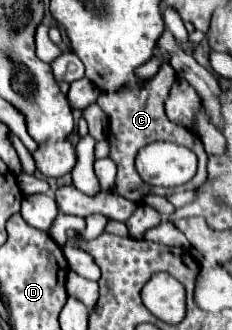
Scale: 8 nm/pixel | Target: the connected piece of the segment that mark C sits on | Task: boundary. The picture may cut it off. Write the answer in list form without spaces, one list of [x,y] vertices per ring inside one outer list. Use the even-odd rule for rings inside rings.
[[[164,62],[164,64],[160,66],[160,70],[158,70],[152,78],[140,82],[138,86],[124,88],[124,90],[120,90],[120,92],[101,93],[96,101],[102,110],[108,114],[108,118],[110,118],[110,128],[108,128],[110,134],[108,134],[108,136],[110,136],[110,140],[112,140],[112,136],[114,136],[114,144],[116,144],[116,150],[110,150],[110,158],[118,164],[118,176],[116,176],[114,192],[116,192],[118,196],[124,196],[124,198],[136,202],[136,204],[140,204],[140,202],[142,202],[142,196],[148,194],[148,192],[164,196],[164,194],[170,194],[170,192],[196,190],[198,186],[202,186],[202,184],[206,182],[206,160],[208,160],[208,156],[206,156],[206,152],[204,152],[204,146],[202,146],[200,138],[198,138],[196,134],[192,134],[190,130],[184,130],[182,126],[172,124],[172,122],[168,120],[168,116],[166,116],[166,110],[164,110],[164,102],[166,102],[168,92],[170,92],[170,88],[172,88],[174,82],[176,82],[176,72],[174,72],[174,68],[172,68],[168,62]],[[156,140],[182,144],[182,146],[190,148],[190,150],[198,156],[198,170],[200,170],[200,172],[198,172],[188,184],[184,184],[184,188],[178,188],[178,190],[156,188],[156,186],[146,184],[146,182],[138,176],[134,158],[136,158],[136,154],[138,154],[140,148],[144,148],[144,146],[148,146],[150,142],[156,142]]]

